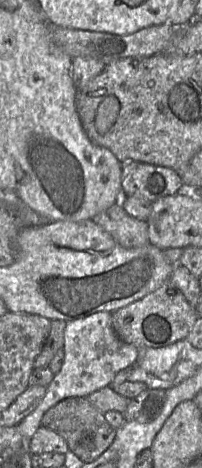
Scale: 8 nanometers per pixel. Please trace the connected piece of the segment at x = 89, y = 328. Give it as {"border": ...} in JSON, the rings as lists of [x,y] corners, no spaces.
{"border":[[[108,311],[96,312],[82,319],[67,322],[64,331],[64,361],[61,370],[54,375],[51,383],[47,386],[46,393],[36,409],[26,416],[19,424],[18,430],[24,439],[24,445],[29,450],[29,441],[36,431],[42,426],[44,414],[58,402],[70,397],[88,397],[91,393],[110,386],[116,374],[136,363],[139,348],[121,340],[113,329],[112,313]]]}

